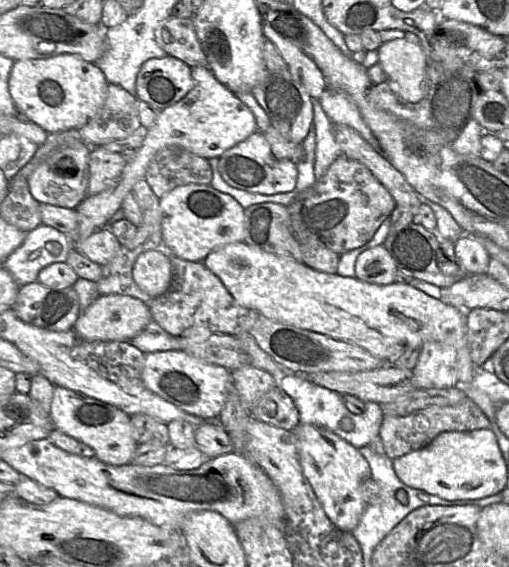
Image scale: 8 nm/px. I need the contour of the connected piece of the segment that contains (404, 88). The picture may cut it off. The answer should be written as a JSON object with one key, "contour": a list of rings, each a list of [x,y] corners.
{"contour":[[[401,38],[382,43],[378,53],[378,64],[388,81],[397,85],[401,99],[409,103],[420,102],[427,94],[427,58],[422,47]]]}

